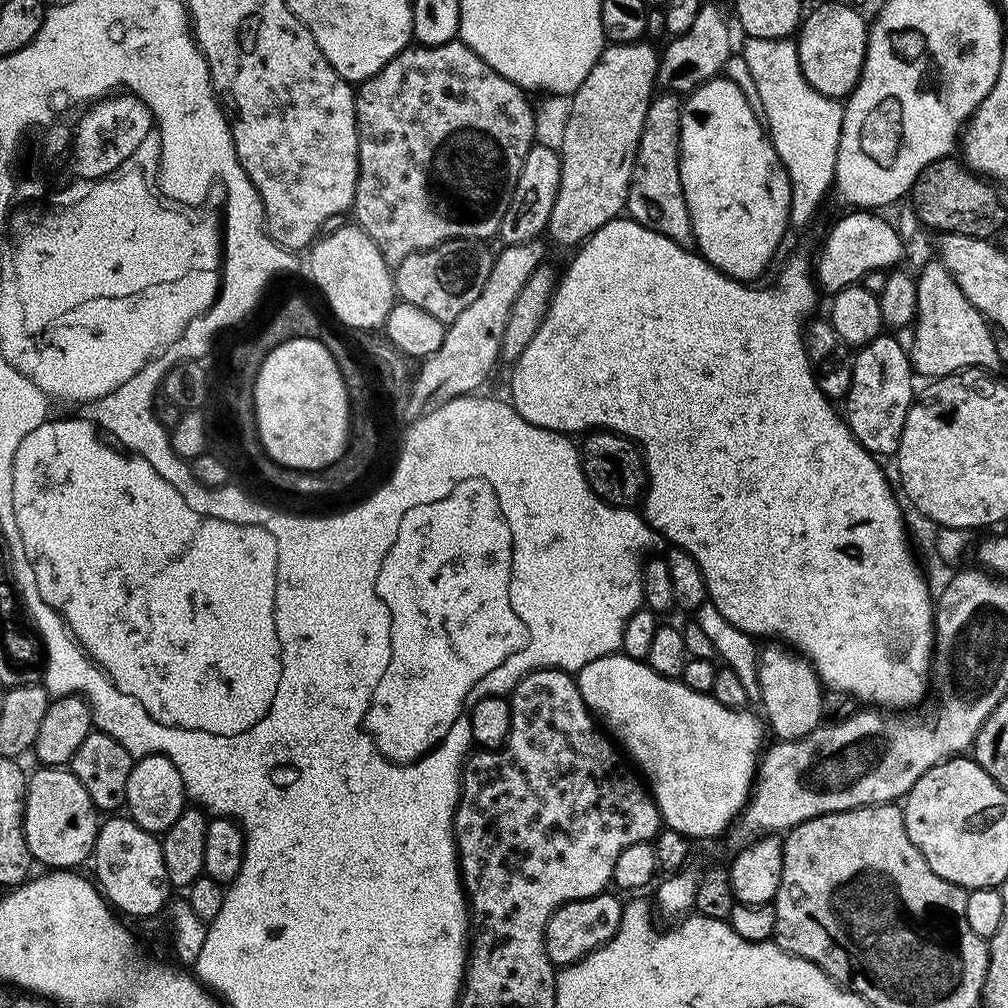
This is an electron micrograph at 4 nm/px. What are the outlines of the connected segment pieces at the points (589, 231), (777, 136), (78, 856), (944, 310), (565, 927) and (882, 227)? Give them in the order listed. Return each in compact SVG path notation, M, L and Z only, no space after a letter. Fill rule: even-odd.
M635 40L632 44L614 44L609 43L605 47L603 54L598 58L598 62L594 66L594 70L590 70L590 74L586 74L586 79L582 81L582 86L578 86L578 90L572 93L568 108L568 117L564 120L564 133L560 136L560 144L558 143L558 151L560 153L560 181L558 182L558 198L554 198L554 210L550 210L550 218L546 229L547 239L552 239L560 248L572 248L584 243L594 235L602 226L606 226L611 220L617 219L628 207L628 191L630 190L630 182L632 181L632 171L634 170L634 162L638 154L638 142L642 138L642 126L646 122L646 110L652 104L652 97L657 91L656 75L658 74L658 66L660 65L660 52L654 45L648 44L644 40Z
M748 38L743 42L744 64L756 87L755 99L766 125L768 139L776 147L792 187L788 222L793 229L804 228L815 218L824 195L827 192L829 195L834 188L844 104L839 99L822 95L806 80L799 66L796 44L791 39Z
M40 766L36 773L28 776L28 793L24 807L24 833L26 846L30 846L30 854L37 865L45 864L48 870L76 870L93 855L96 844L96 834L101 821L94 802L90 802L90 794L82 787L82 782L74 778L74 774L64 766Z
M939 258L921 270L916 282L916 337L910 343L910 359L913 369L924 378L952 376L965 370L996 370L1000 364L1000 352L996 349L993 329L970 299L962 294L958 283Z
M605 890L598 896L566 902L561 908L554 910L550 922L546 922L544 931L546 954L552 965L563 966L578 962L582 958L586 958L586 954L598 950L603 944L610 942L610 938L614 938L614 934L622 922L624 904L622 900L611 896L610 893L611 891Z
M848 210L845 216L833 226L828 232L828 237L824 240L824 245L820 248L816 260L814 256L814 279L821 289L824 288L828 294L841 292L843 288L850 287L851 284L860 284L864 276L871 271L892 270L904 256L904 246L906 240L897 231L897 225L890 219L883 220L883 215L872 210Z

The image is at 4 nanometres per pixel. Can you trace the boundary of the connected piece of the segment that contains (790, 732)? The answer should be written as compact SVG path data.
M772 642L769 648L761 647L759 649L759 664L757 666L757 681L761 684L761 700L760 704L762 708L764 708L764 716L763 719L766 721L768 719L767 727L770 729L772 727L773 737L776 737L779 740L800 740L806 736L806 734L810 734L815 728L820 727L822 721L825 719L826 713L824 710L824 695L825 693L822 691L822 685L820 679L816 676L816 671L812 669L811 664L808 663L807 660L804 659L803 656L800 655L799 652L793 650L791 647L785 646L780 642Z

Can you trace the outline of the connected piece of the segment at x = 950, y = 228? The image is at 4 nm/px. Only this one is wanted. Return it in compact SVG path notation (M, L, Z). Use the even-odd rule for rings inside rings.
M945 158L930 162L922 174L914 182L910 193L910 208L916 213L919 223L926 229L933 228L933 233L953 232L958 235L976 236L978 239L989 239L988 233L988 207L999 198L1000 192L995 183L989 182L979 172L972 171L959 159ZM952 188L958 195L964 196L960 204L964 207L964 220L955 220L952 211L956 208L956 196L952 193Z

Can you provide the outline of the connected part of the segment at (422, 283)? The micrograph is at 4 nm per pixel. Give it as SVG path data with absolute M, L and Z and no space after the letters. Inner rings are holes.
M451 240L433 248L410 254L394 268L394 292L403 303L418 306L434 318L450 322L482 294L486 278L490 278L493 253L487 252L479 241Z

